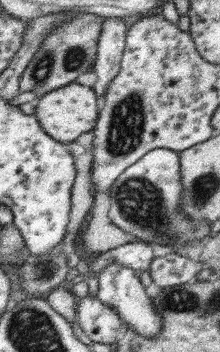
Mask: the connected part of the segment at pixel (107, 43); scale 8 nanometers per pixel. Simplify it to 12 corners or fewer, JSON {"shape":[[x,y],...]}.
{"shape":[[123,17],[104,21],[94,89],[101,102],[122,67],[130,29]]}

